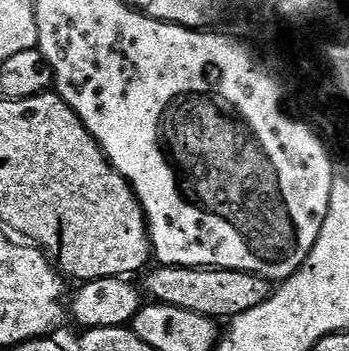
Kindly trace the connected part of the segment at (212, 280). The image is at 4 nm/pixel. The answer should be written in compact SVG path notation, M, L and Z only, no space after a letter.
M157 265L146 270L143 278L143 291L150 300L171 305L175 309L187 309L191 313L199 313L203 317L218 321L232 321L235 316L247 313L247 309L263 305L263 301L267 301L275 290L274 284L262 275L222 267Z

